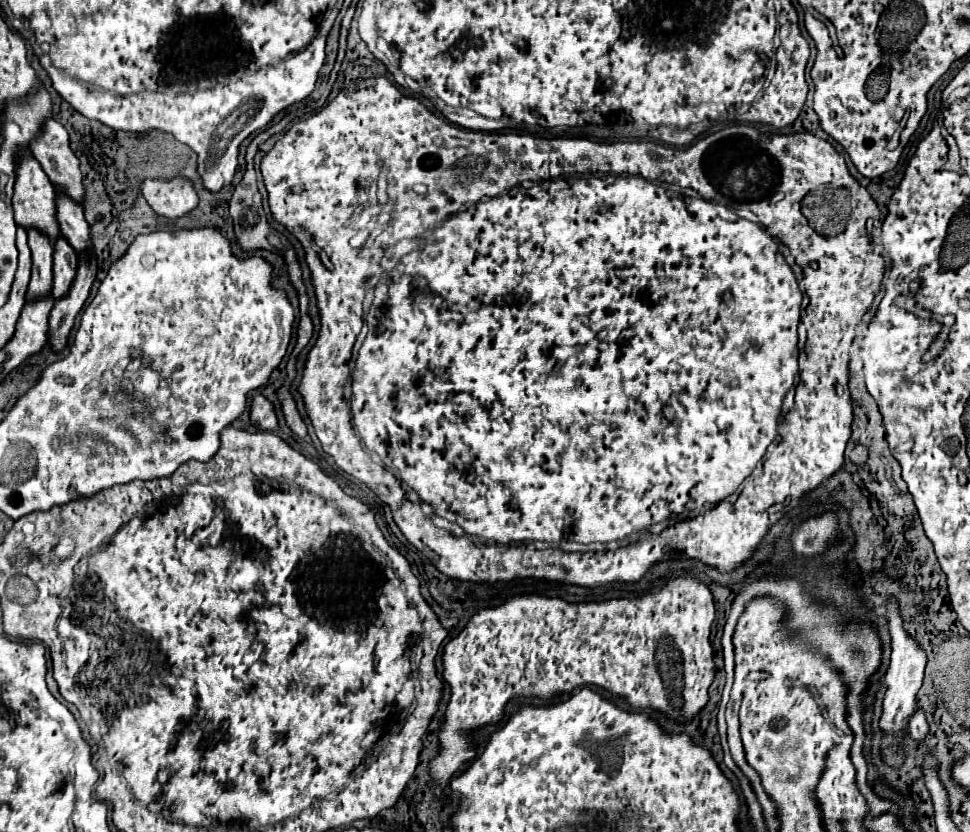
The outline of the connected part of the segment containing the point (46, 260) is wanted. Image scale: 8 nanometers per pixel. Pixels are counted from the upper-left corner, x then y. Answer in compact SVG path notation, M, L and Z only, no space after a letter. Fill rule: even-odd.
M29 230L29 248L33 252L33 270L31 282L27 290L27 302L31 298L43 298L43 294L51 294L51 278L53 278L53 246L47 236L37 230Z

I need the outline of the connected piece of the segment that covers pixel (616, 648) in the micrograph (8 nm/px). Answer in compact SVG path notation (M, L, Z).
M677 578L677 580L669 580L661 592L657 594L647 594L641 598L621 598L621 600L607 600L607 602L589 602L589 604L569 604L561 598L545 598L545 596L537 596L537 594L527 594L527 596L515 596L509 602L505 602L499 608L493 610L481 610L477 612L471 622L465 626L465 630L451 640L445 646L445 654L443 654L443 678L451 688L451 698L449 698L449 706L445 710L445 724L441 726L439 732L439 740L441 740L441 752L439 756L435 756L431 760L431 770L433 770L433 792L441 794L441 788L449 782L449 778L461 768L461 764L469 758L475 756L473 750L473 740L471 740L471 730L483 726L483 724L495 724L503 718L503 706L515 698L515 696L533 696L539 700L547 700L559 692L571 692L573 688L581 686L581 684L593 684L597 688L605 688L617 696L625 696L629 700L629 704L633 708L655 708L665 712L669 718L681 720L681 722L689 722L709 700L707 696L707 688L713 682L715 676L715 664L713 664L713 648L709 644L709 632L711 632L711 622L715 618L715 606L713 606L713 596L709 592L709 588L695 580L695 578Z

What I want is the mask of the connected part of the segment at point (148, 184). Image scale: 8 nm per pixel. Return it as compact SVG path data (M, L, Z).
M185 178L171 180L145 180L141 184L141 194L149 206L165 218L183 218L197 208L199 198L193 184Z

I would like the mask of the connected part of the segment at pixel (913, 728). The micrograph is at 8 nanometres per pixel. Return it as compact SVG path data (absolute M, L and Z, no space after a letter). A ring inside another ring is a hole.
M917 710L917 714L915 714L915 716L911 718L911 722L909 722L909 734L911 734L911 738L921 740L921 738L927 736L927 732L929 732L929 726L927 726L925 714L923 714L921 710Z

